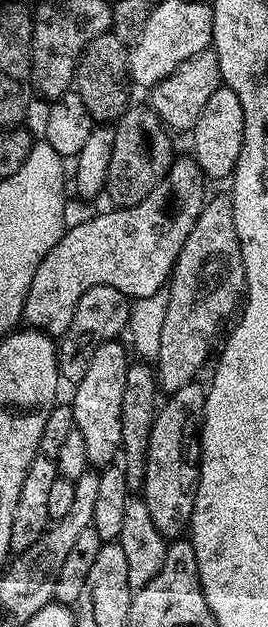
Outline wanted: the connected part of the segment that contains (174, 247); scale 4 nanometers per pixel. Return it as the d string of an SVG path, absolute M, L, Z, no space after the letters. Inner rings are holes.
M175 157L168 168L164 180L140 200L135 206L119 206L109 208L95 218L86 218L74 227L67 229L62 238L40 260L36 268L36 276L32 276L30 291L22 309L22 322L31 330L40 330L51 336L61 336L66 333L68 324L72 324L72 312L76 312L76 304L80 304L80 296L93 286L107 286L124 292L127 298L137 300L159 293L169 283L174 265L180 256L180 248L184 248L184 240L192 232L192 224L200 216L204 203L207 201L207 179L193 157Z

